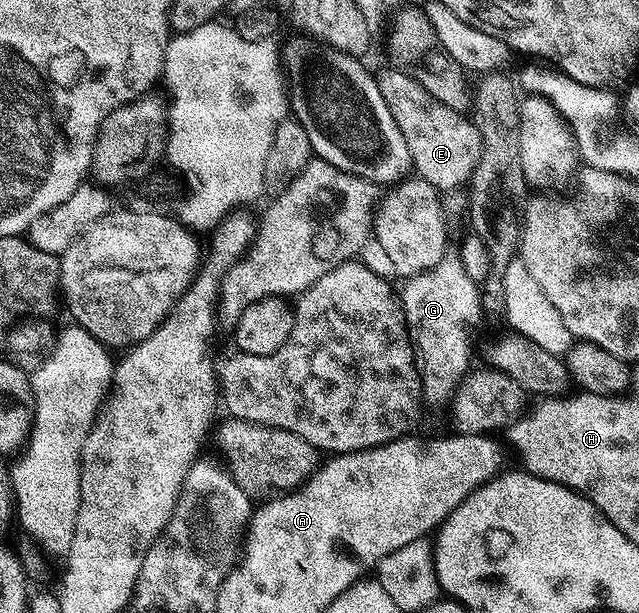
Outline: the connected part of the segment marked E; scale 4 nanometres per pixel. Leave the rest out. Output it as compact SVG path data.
M392 65L378 72L381 97L403 129L403 136L409 145L411 165L414 174L427 182L428 188L436 192L451 191L470 180L477 161L481 161L481 133L464 112L454 111L442 104L406 72Z

